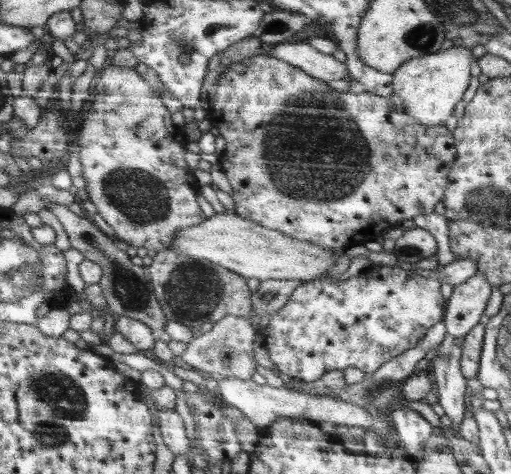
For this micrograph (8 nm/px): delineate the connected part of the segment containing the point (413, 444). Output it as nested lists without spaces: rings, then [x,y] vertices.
[[[397,407],[391,410],[391,421],[410,457],[417,458],[425,454],[423,447],[433,434],[433,425],[426,420],[420,412],[413,411],[409,407]]]

